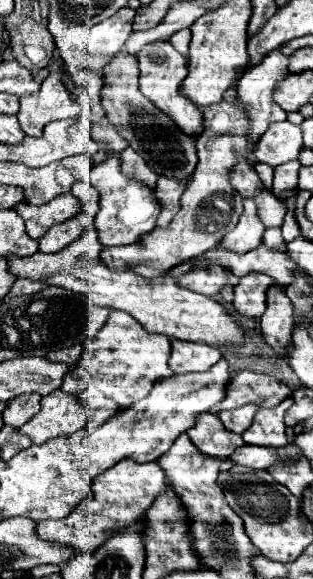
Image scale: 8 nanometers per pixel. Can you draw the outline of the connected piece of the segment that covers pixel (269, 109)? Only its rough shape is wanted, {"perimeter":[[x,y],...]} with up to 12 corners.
{"perimeter":[[273,50],[243,72],[237,98],[249,108],[251,164],[265,128],[287,114],[273,92],[289,74],[287,56]]}

